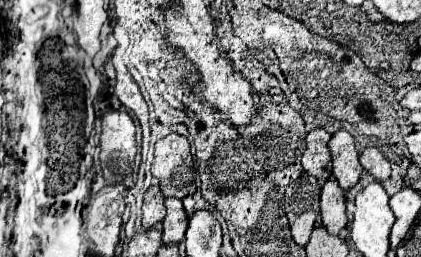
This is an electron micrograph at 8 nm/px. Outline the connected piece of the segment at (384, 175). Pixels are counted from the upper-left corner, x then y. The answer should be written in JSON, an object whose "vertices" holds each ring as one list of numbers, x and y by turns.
{"vertices":[[368,147,360,153,360,165,376,179,376,181,384,181,390,177,390,161,376,149,376,147]]}

